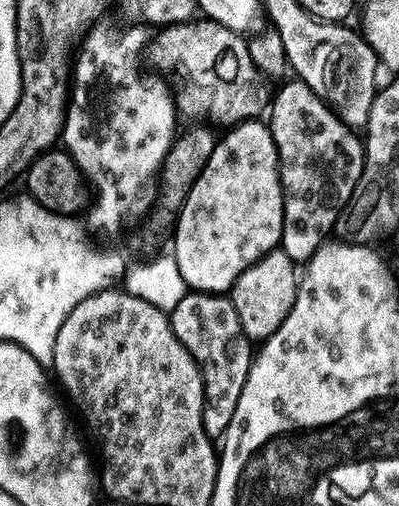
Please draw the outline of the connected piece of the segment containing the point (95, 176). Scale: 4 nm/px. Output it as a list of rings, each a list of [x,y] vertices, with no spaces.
[[[130,24],[126,31],[114,31],[102,25],[90,27],[81,39],[82,51],[73,55],[72,85],[60,142],[78,165],[89,189],[98,193],[85,211],[89,233],[114,238],[129,222],[141,219],[151,209],[156,179],[174,143],[174,125],[180,118],[171,87],[165,81],[153,82],[142,75],[147,27]]]

